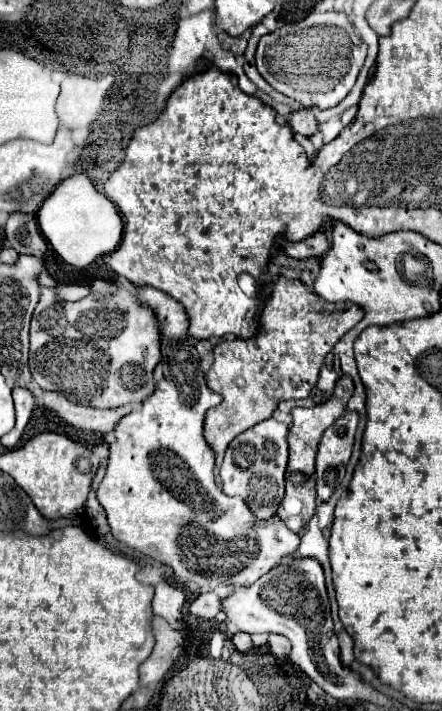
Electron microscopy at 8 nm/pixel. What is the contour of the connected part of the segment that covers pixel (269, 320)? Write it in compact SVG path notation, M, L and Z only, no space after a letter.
M281 276L271 284L271 294L259 316L259 334L249 340L235 338L213 348L213 366L205 380L213 392L223 396L223 402L207 412L205 436L215 450L217 468L235 436L269 418L281 400L307 398L311 394L323 358L361 318L361 306L353 302L325 302L301 280Z

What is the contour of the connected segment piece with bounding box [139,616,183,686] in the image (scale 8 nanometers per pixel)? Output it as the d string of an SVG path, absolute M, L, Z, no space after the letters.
M153 618L153 632L157 638L153 654L141 664L141 686L155 686L163 682L183 650L183 638L163 618Z

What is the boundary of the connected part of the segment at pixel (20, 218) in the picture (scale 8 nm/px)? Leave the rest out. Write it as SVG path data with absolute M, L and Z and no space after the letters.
M15 212L9 216L5 226L7 240L19 254L31 254L31 256L43 256L47 252L47 242L39 230L37 218L33 214Z

